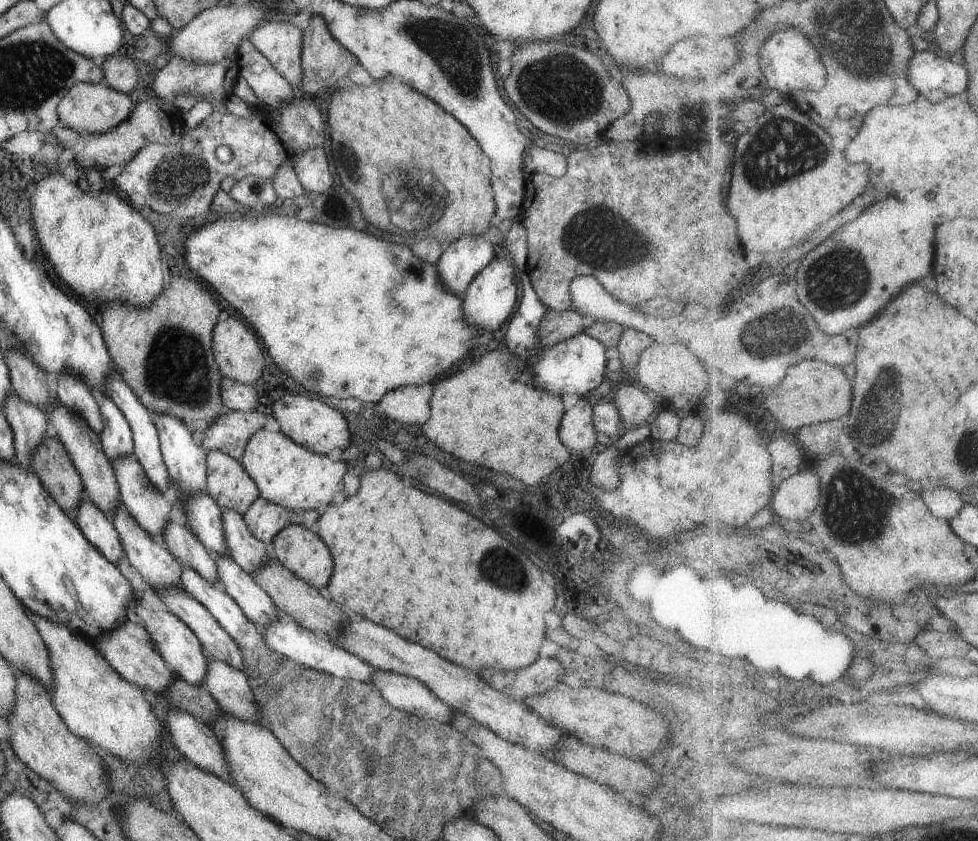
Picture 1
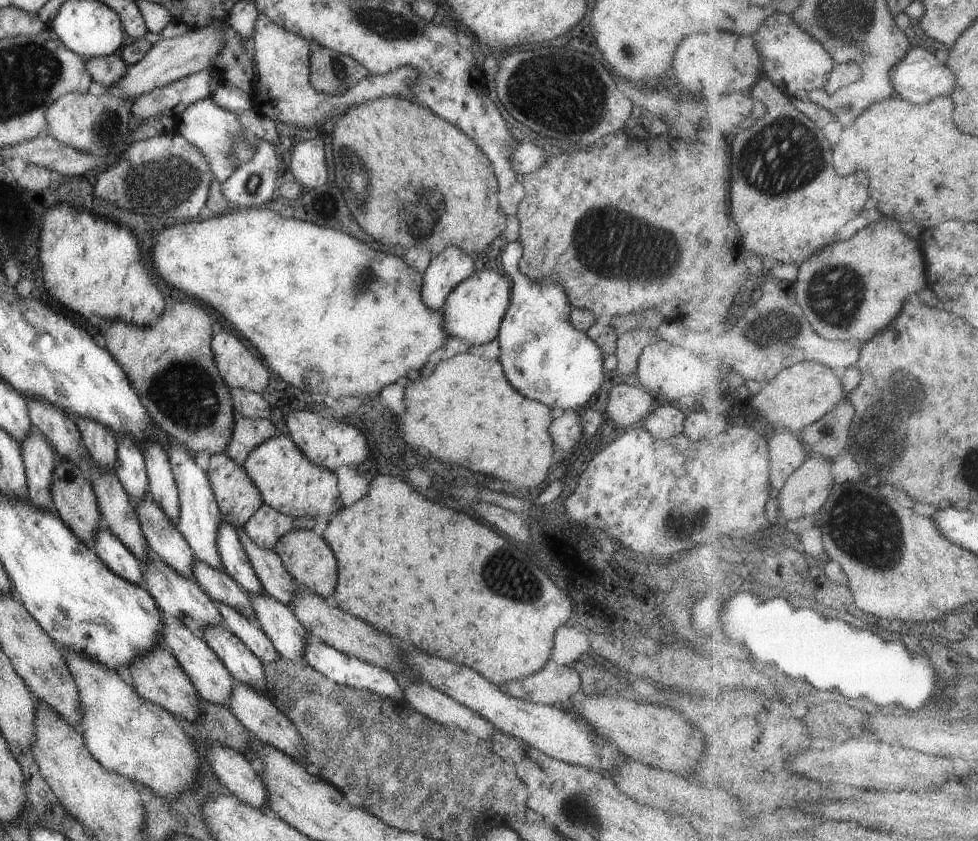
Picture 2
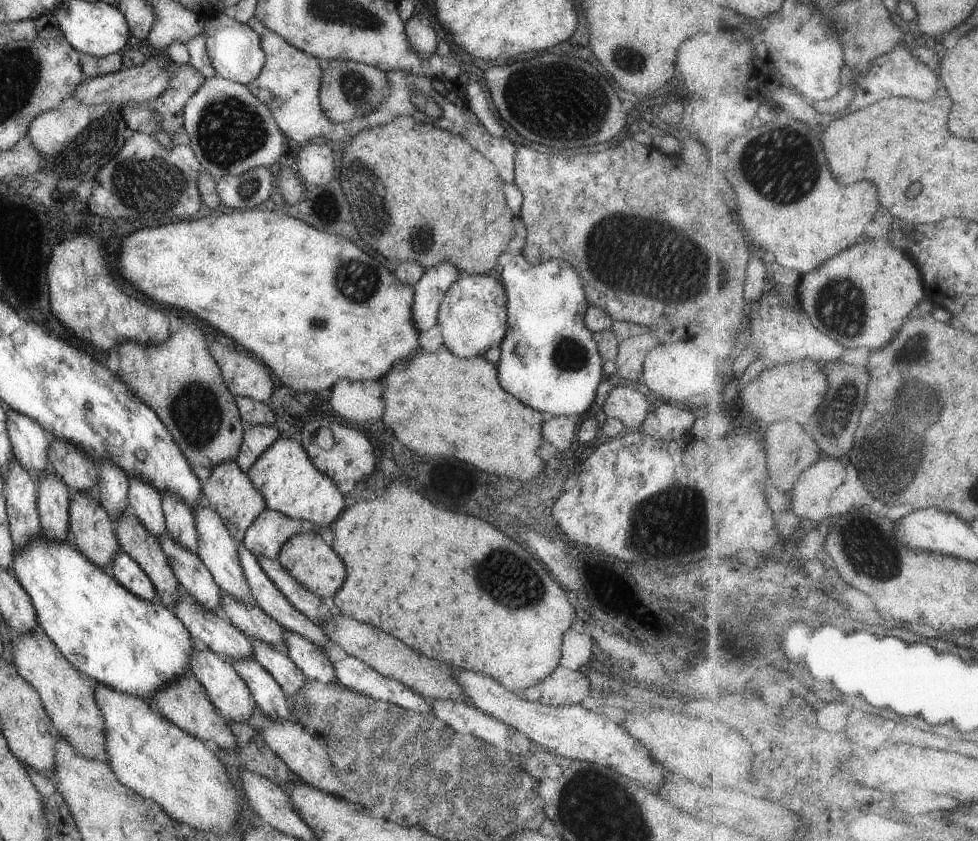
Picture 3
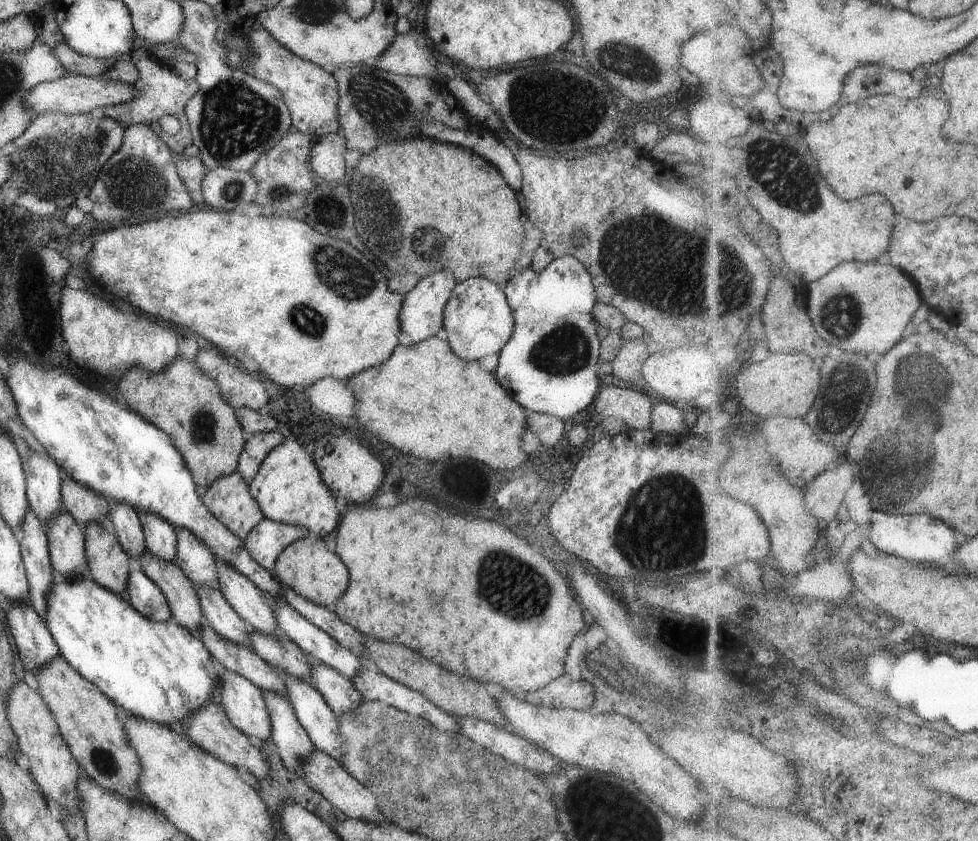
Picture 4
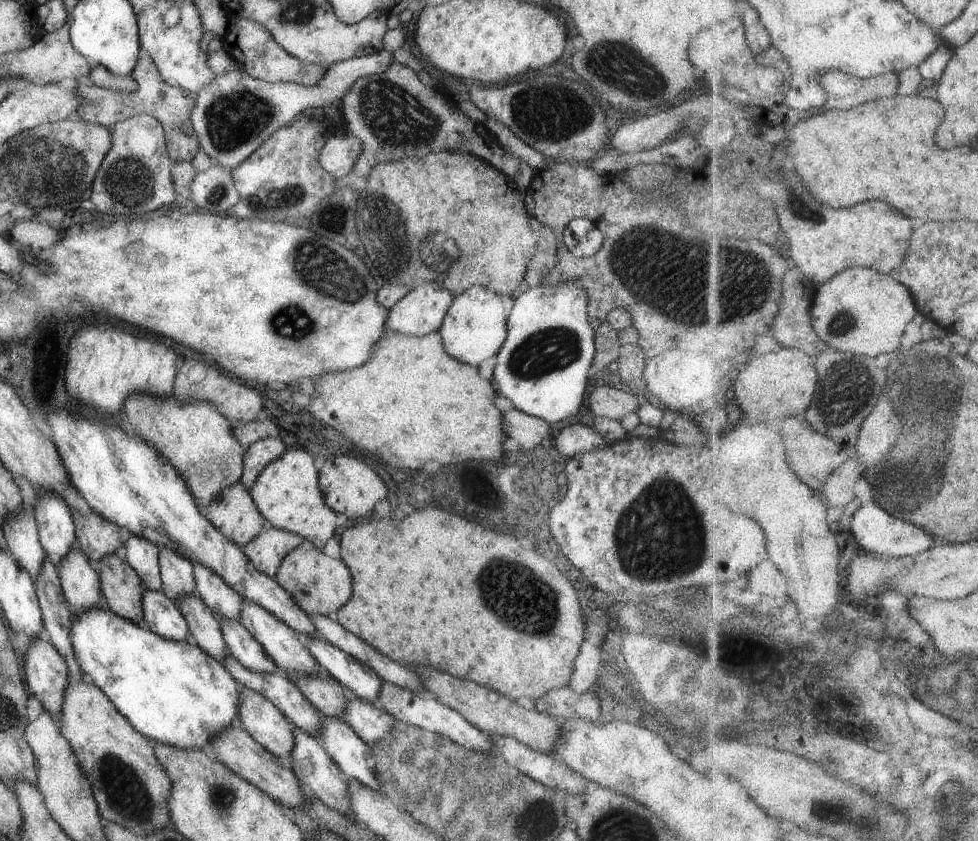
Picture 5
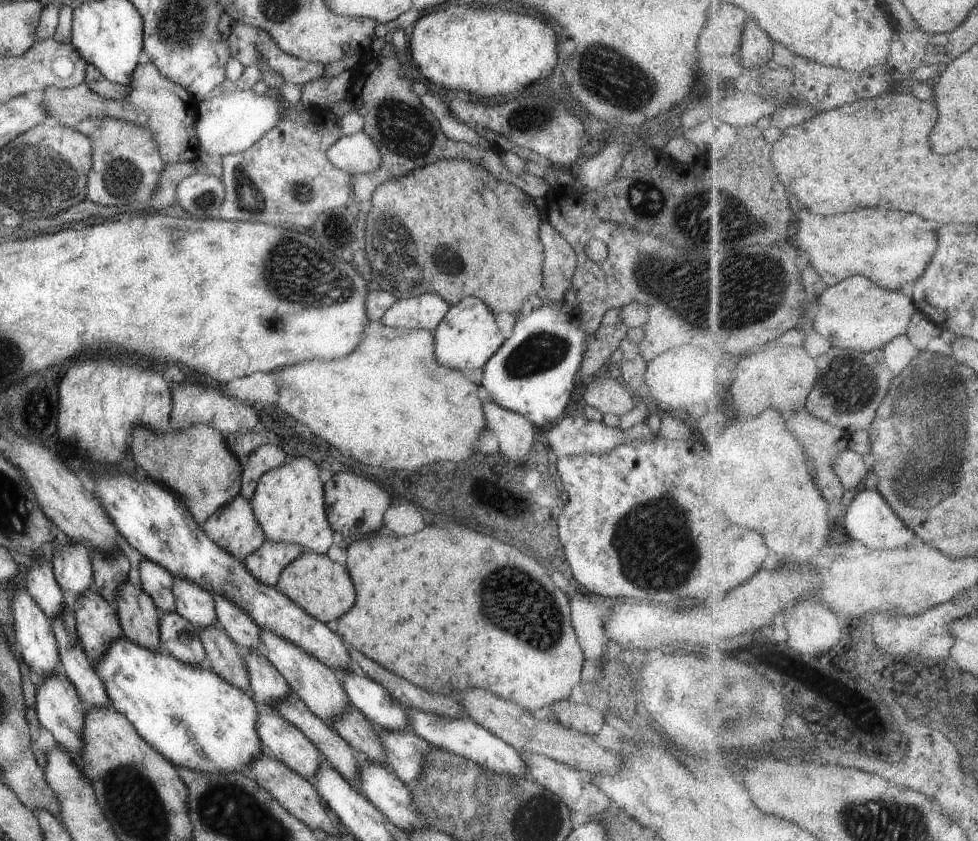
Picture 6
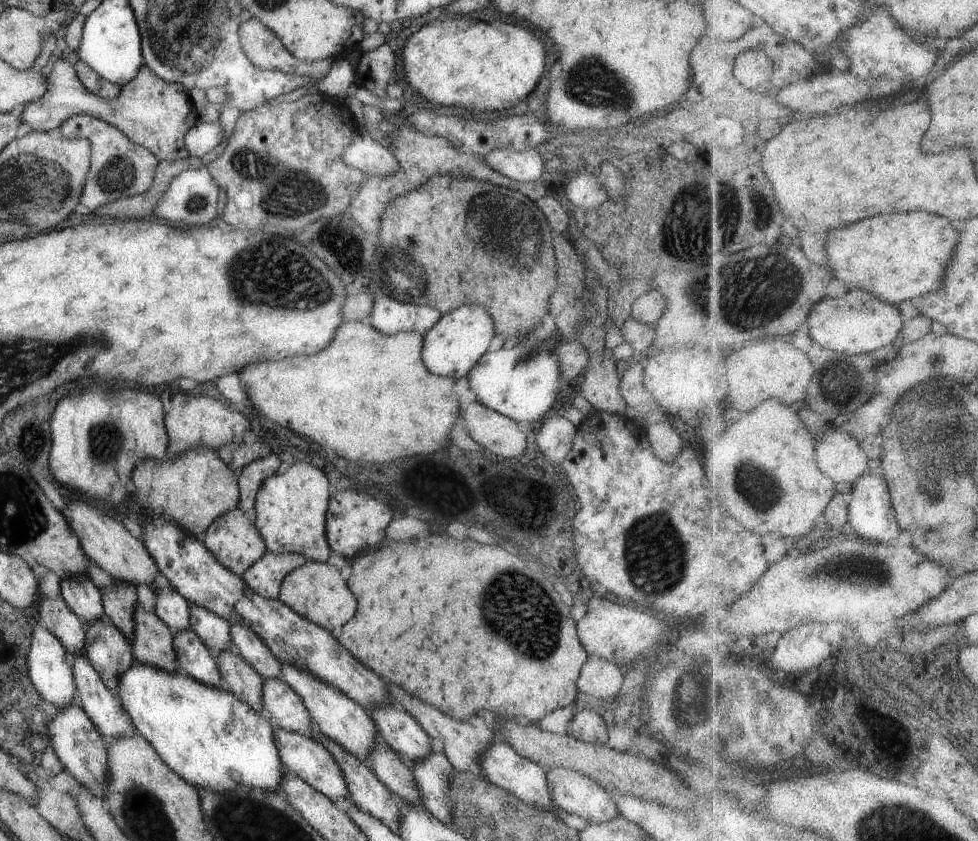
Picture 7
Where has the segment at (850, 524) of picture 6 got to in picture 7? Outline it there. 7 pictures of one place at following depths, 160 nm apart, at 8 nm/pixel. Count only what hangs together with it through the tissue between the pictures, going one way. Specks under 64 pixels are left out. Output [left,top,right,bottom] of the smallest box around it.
[848,467,902,542]

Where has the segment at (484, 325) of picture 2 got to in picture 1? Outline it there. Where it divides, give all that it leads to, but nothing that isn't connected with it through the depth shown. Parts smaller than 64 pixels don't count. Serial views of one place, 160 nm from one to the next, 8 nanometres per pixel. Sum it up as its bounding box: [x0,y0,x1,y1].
[460,254,517,330]

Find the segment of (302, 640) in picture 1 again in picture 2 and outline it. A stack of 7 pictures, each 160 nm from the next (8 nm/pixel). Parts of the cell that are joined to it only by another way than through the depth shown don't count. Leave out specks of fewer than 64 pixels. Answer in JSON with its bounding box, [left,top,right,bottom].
[302,643,403,704]

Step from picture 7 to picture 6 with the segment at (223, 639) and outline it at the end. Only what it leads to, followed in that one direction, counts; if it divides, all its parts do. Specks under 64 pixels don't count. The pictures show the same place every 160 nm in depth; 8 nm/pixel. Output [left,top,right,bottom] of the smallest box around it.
[172,579,217,629]

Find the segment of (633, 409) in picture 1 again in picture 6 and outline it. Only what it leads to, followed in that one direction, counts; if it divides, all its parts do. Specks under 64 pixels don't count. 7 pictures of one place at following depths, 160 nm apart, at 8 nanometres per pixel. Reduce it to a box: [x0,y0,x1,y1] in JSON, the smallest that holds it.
[582,375,634,415]

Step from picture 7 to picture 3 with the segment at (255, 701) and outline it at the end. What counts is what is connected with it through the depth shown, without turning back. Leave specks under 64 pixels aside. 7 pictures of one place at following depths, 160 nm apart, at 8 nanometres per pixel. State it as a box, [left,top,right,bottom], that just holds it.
[113,510,181,608]

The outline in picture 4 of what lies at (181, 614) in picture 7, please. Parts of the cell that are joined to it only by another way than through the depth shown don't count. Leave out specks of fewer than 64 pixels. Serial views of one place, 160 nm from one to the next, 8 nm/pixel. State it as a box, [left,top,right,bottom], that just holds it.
[108,503,146,562]

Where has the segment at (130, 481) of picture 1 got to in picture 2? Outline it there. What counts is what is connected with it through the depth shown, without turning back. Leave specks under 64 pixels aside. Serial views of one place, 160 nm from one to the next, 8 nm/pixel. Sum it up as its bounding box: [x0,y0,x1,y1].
[134,495,196,579]

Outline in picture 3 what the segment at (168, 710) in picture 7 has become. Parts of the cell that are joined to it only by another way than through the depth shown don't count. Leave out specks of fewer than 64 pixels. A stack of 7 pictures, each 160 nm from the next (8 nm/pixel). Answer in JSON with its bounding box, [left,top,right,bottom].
[10,534,194,702]

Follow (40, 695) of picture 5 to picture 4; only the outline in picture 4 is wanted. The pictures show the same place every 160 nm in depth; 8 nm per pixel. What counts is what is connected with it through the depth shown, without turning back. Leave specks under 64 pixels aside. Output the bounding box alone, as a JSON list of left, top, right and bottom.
[6,602,59,673]

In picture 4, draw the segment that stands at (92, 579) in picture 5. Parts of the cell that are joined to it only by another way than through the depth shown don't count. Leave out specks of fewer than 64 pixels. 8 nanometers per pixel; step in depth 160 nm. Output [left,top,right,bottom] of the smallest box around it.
[44,508,87,577]

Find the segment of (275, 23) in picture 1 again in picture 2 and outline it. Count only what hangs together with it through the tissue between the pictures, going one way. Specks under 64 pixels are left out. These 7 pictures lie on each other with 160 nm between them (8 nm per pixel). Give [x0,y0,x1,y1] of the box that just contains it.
[250,14,419,129]

